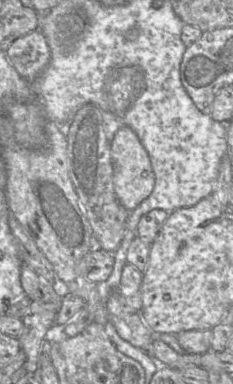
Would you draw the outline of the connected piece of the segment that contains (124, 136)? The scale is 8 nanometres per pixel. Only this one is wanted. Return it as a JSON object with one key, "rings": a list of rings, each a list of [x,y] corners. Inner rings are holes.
{"rings":[[[128,126],[119,128],[110,142],[114,191],[123,207],[131,211],[153,191],[155,176],[147,151]]]}

